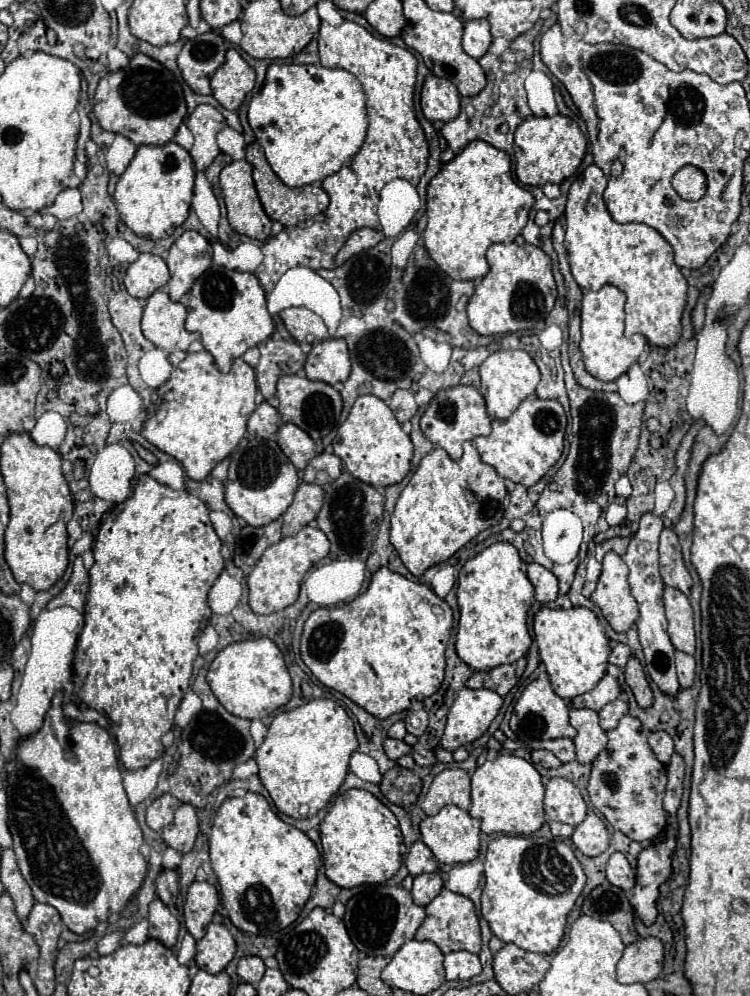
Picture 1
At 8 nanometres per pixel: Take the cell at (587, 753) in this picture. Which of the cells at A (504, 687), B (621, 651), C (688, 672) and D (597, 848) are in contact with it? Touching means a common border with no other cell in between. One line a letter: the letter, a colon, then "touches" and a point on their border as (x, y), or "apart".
A: apart
B: apart
C: apart
D: apart

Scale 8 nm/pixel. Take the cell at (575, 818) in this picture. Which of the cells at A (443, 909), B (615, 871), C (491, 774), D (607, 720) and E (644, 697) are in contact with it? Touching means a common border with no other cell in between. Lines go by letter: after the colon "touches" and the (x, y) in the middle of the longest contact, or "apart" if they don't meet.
A: apart
B: apart
C: touches (542, 802)
D: apart
E: apart

